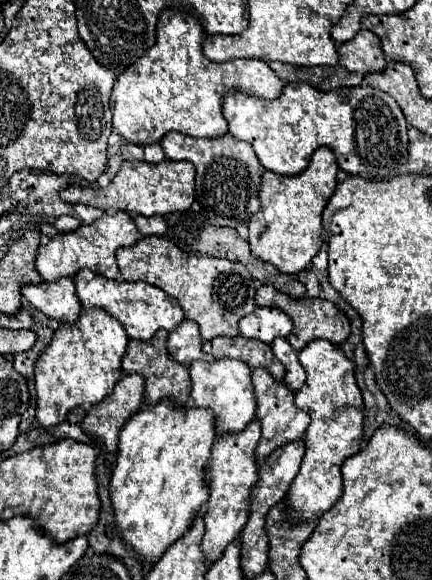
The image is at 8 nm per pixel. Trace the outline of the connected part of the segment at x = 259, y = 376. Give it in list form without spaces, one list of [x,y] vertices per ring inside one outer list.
[[[256,368],[252,372],[252,384],[254,384],[254,394],[256,394],[256,420],[260,422],[260,428],[262,428],[262,436],[256,446],[256,462],[262,462],[276,448],[300,440],[304,436],[304,430],[310,424],[310,416],[304,410],[298,410],[294,406],[294,392],[288,390],[284,382],[272,380],[268,370]]]

